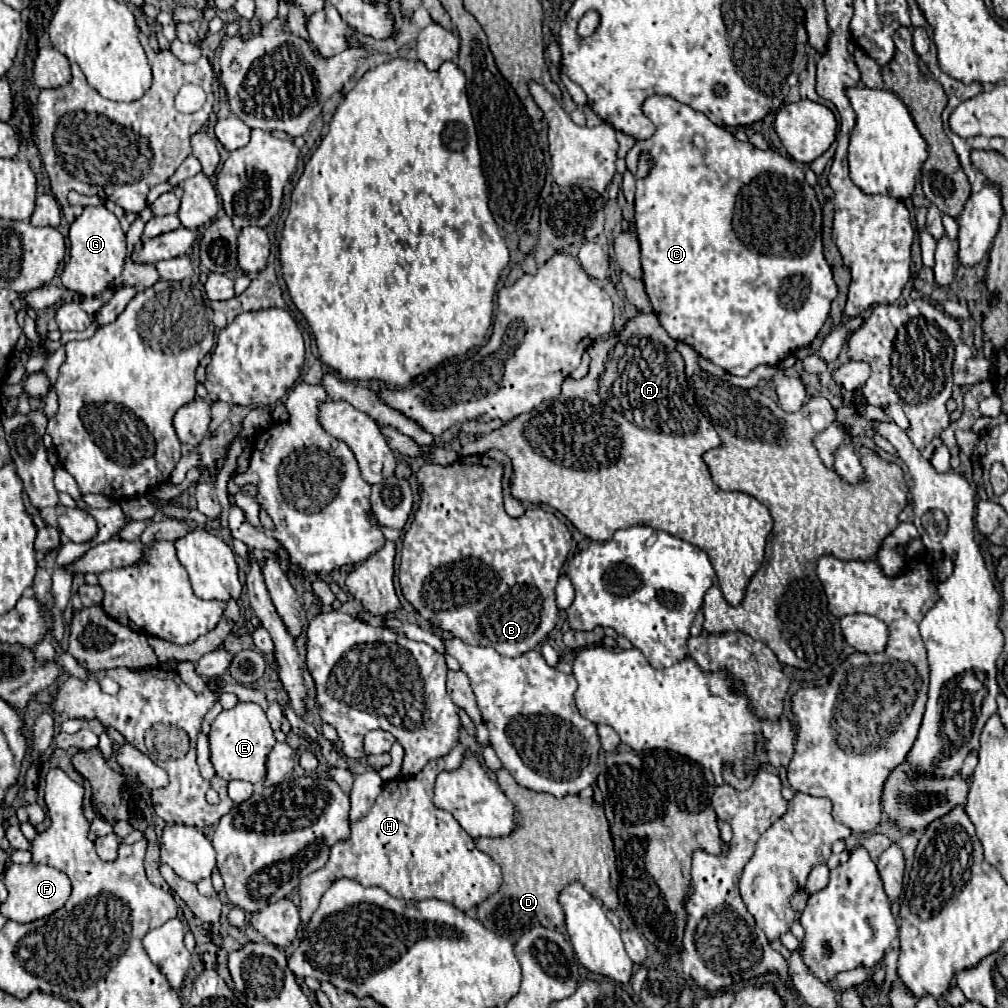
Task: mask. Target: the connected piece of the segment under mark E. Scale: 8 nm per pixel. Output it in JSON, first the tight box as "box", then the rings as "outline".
{"box":[209,702,277,784],"outline":[[[239,702],[235,708],[223,710],[211,724],[209,734],[211,764],[215,766],[217,776],[227,782],[231,780],[245,780],[251,784],[263,782],[267,776],[267,756],[275,742],[277,740],[261,706],[253,702]]]}

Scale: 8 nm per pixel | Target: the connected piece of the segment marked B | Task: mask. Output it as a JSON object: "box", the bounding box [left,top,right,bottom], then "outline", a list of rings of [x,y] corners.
{"box":[399,456,571,658],"outline":[[[489,456],[459,458],[451,466],[425,464],[417,472],[417,482],[423,486],[421,506],[403,538],[399,568],[405,600],[425,620],[471,646],[491,646],[511,658],[537,650],[559,618],[555,586],[571,552],[567,526],[541,508],[535,508],[533,518],[509,518],[503,508],[503,466]]]}

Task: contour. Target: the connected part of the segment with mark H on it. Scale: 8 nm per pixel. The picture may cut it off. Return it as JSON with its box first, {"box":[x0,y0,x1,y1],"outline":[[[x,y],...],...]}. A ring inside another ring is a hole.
{"box":[299,744,503,926],"outline":[[[457,744],[449,756],[431,760],[419,774],[383,784],[369,814],[351,822],[349,838],[331,846],[327,864],[299,882],[303,926],[309,924],[313,910],[317,910],[319,894],[339,878],[351,878],[363,886],[379,886],[403,900],[445,900],[461,912],[469,912],[501,888],[503,878],[497,864],[477,850],[475,842],[449,812],[433,806],[435,778],[449,768],[461,768],[465,754],[467,746]]]}

